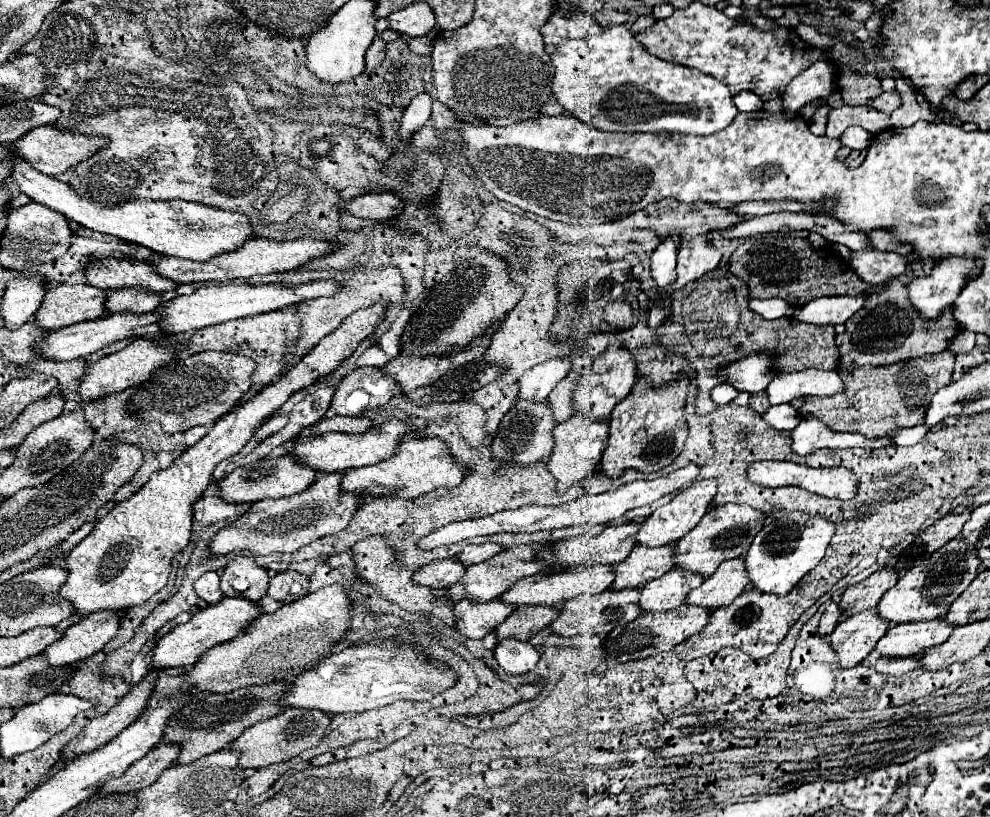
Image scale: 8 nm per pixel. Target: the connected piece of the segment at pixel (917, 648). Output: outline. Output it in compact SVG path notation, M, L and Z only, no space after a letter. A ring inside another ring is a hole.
M932 619L920 623L900 623L894 625L876 645L886 657L918 657L922 651L944 643L956 625L946 619Z

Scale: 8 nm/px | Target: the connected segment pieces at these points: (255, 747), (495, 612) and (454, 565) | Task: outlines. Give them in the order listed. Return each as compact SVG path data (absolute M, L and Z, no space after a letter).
M290 707L290 709L282 711L280 715L268 719L268 721L260 721L260 723L254 723L252 727L248 727L230 745L230 749L240 751L240 767L260 769L260 767L268 767L268 765L274 765L274 763L288 761L288 759L300 755L302 751L316 747L322 741L328 727L330 727L330 715L328 713Z
M470 599L456 601L454 615L458 631L468 639L482 639L486 633L494 631L514 607L500 599L492 599L488 603L472 603Z
M450 557L450 559L442 559L442 561L432 561L424 567L420 567L412 575L412 579L418 585L426 585L432 589L446 589L452 583L460 581L464 577L464 571L466 571L466 567L456 557Z

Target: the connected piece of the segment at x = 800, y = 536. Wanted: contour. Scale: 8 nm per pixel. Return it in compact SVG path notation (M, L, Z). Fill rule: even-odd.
M796 511L780 519L768 517L746 555L746 571L752 587L774 595L788 595L792 587L796 587L796 583L822 561L832 537L834 523L822 515L808 515Z

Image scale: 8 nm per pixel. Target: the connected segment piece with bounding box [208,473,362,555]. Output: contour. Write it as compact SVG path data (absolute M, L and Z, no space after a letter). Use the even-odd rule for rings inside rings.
M324 473L302 493L254 503L248 513L240 515L212 539L208 551L212 555L226 555L232 551L246 551L252 555L268 555L274 551L294 553L316 539L340 533L348 527L362 501L362 495L342 491L342 475L344 473Z

